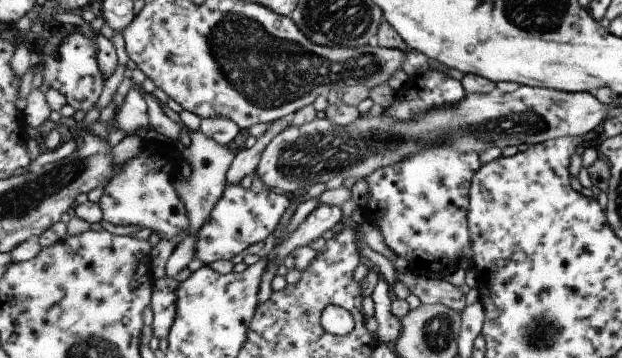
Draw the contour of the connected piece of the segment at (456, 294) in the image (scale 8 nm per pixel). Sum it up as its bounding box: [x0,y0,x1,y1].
[396,270,467,313]

